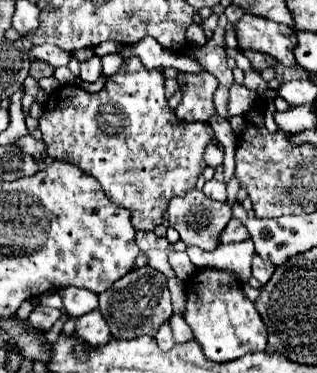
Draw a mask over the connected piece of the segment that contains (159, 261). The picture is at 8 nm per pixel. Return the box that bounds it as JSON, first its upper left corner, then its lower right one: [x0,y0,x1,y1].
[146,249,174,277]

